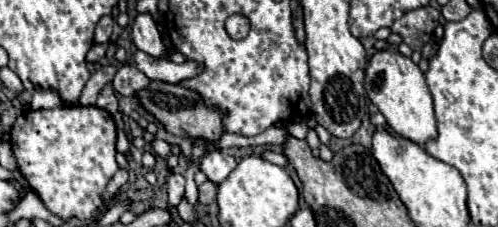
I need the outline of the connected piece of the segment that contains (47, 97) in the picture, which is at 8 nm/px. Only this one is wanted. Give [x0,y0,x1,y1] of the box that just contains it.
[31,90,61,110]

